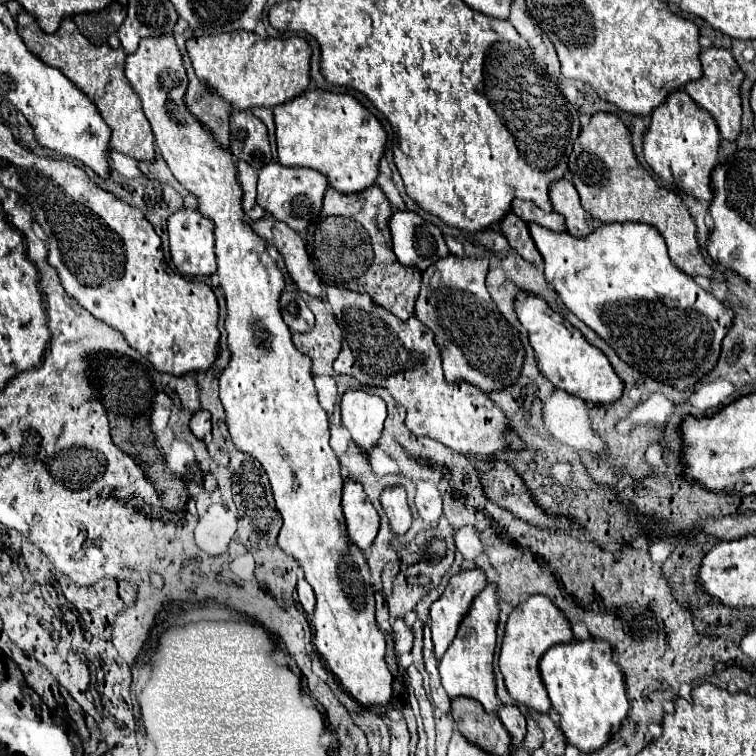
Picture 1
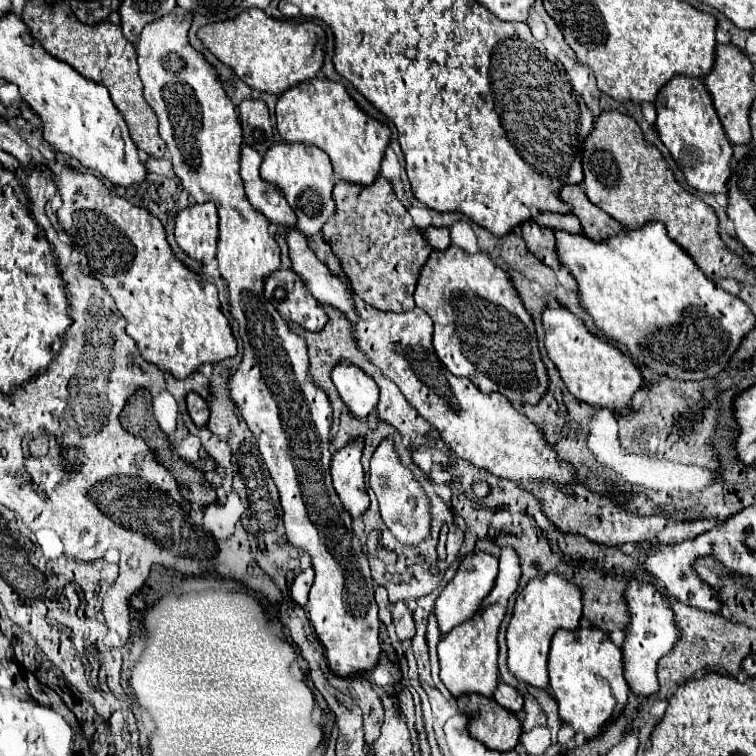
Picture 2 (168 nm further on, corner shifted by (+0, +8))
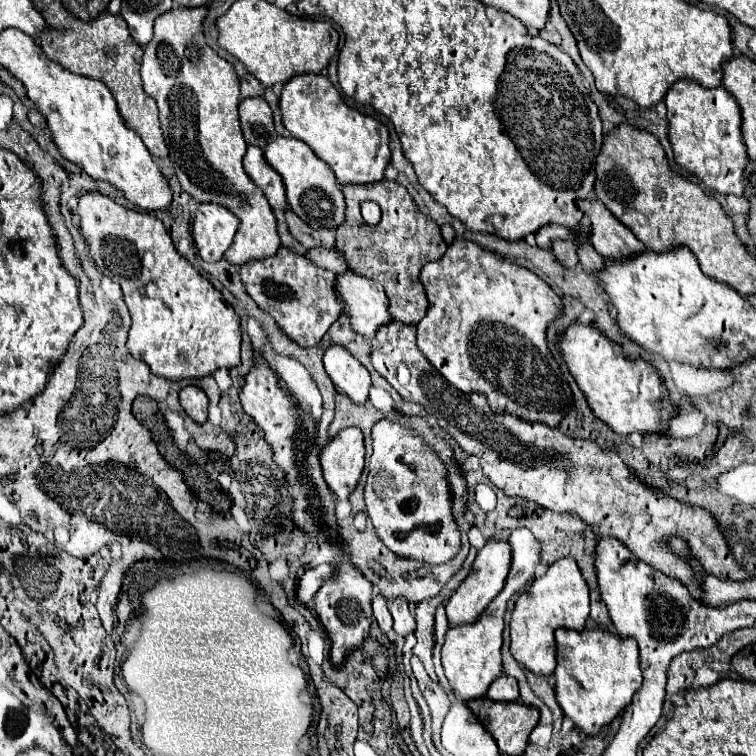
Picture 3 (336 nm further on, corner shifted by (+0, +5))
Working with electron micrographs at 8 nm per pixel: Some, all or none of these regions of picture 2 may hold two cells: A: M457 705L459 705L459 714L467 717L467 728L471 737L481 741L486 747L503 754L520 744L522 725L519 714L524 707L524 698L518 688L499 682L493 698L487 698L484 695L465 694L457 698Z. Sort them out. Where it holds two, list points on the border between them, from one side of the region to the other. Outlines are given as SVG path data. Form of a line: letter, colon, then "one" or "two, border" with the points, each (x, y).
A: two, border (491, 698), (505, 708), (518, 715)

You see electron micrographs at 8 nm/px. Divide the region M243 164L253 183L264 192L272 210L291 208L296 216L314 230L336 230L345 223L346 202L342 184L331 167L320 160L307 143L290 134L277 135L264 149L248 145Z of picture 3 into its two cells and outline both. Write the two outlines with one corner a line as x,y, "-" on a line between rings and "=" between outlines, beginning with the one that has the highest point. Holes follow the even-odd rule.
279,136
264,148
264,156
271,167
279,172
285,185
288,208
303,219
310,228
336,230
345,223
346,202
340,184
327,163
311,151
307,143
290,136
=
248,145
243,164
253,183
264,192
272,210
286,210
288,205
285,185
279,172
265,159
264,149

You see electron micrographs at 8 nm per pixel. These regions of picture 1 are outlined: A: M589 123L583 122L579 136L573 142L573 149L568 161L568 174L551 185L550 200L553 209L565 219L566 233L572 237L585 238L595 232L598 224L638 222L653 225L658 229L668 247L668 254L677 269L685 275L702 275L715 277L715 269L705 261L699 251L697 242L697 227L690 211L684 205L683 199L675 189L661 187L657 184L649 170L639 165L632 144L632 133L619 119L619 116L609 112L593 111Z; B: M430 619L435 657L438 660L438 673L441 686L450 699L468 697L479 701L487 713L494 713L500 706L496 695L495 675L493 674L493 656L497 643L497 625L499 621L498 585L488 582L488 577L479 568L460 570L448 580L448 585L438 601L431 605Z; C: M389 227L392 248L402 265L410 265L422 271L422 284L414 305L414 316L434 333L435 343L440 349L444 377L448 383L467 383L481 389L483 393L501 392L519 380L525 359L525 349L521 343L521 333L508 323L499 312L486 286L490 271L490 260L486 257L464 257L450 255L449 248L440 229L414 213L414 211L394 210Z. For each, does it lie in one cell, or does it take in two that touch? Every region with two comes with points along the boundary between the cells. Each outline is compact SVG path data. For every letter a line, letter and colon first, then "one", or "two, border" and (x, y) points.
A: two, border (567, 176), (578, 194), (580, 204), (598, 223)
B: two, border (488, 582), (472, 601), (462, 621), (457, 626), (454, 637), (438, 660)
C: two, border (449, 254), (429, 264), (422, 271)

